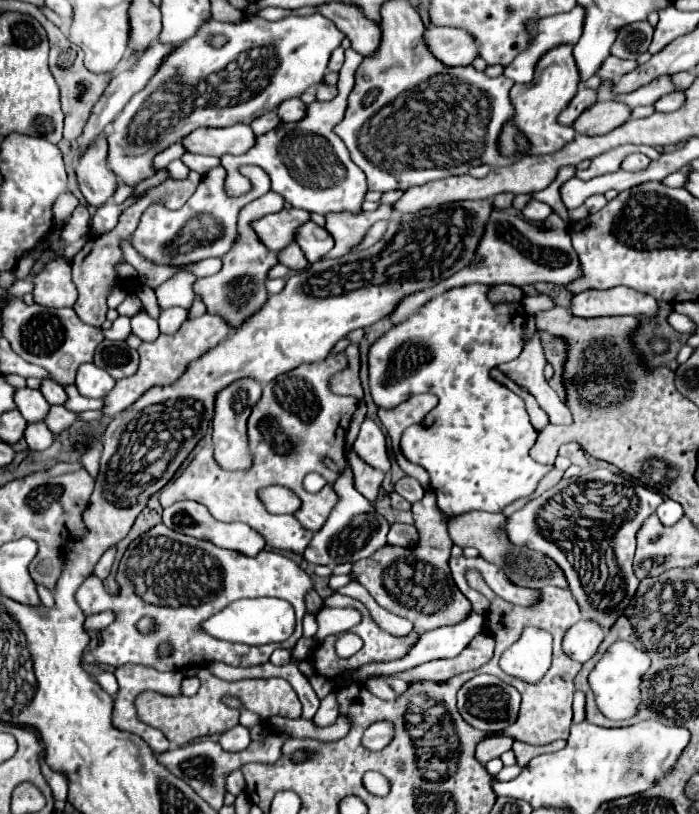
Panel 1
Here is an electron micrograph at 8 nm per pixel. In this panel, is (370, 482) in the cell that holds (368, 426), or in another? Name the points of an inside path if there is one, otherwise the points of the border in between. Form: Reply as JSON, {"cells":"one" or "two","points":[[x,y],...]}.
{"cells":"two","points":[[352,446],[356,454],[366,464],[384,473]]}

